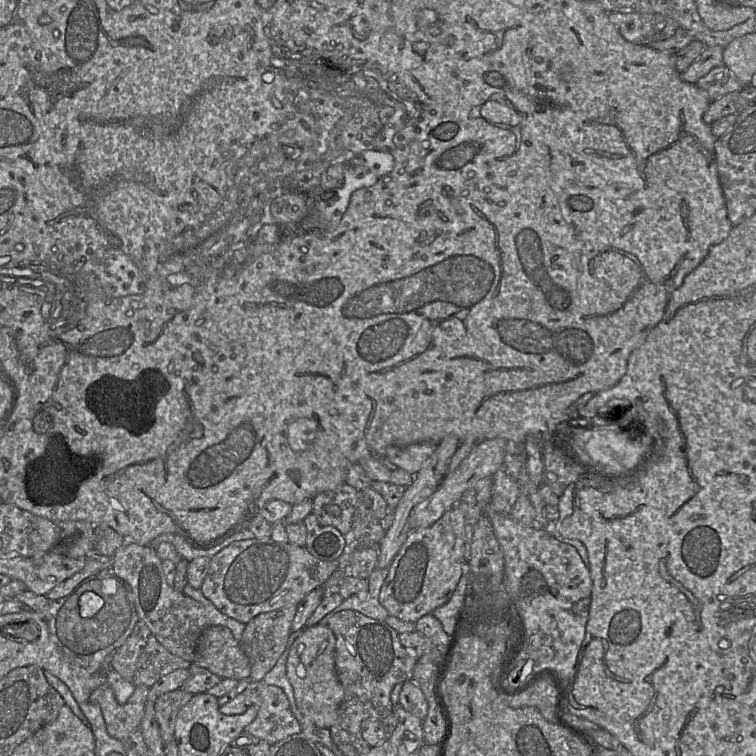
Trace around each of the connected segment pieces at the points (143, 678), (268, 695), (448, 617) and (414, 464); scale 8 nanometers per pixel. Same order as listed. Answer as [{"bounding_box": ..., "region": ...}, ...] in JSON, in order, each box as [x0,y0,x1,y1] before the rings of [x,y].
[{"bounding_box":[110,619,192,687],"region":[[[139,619],[125,643],[118,648],[111,659],[110,667],[134,686],[151,687],[161,677],[178,669],[189,669],[192,664],[169,652],[162,646],[146,623]]]},{"bounding_box":[219,681,302,745],"region":[[[262,681],[251,682],[246,689],[233,700],[222,705],[219,709],[226,715],[243,714],[248,708],[256,707],[257,717],[244,729],[245,732],[265,740],[273,745],[289,736],[301,733],[302,728],[294,716],[289,700],[284,691],[277,686],[268,685]]]},{"bounding_box":[432,573,470,636],"region":[[[464,573],[451,598],[444,605],[432,611],[432,614],[437,618],[443,626],[444,631],[451,636],[454,634],[460,621],[465,618],[466,593],[470,591],[470,576]]]},{"bounding_box":[385,442,437,475],"region":[[[421,442],[407,446],[390,446],[387,448],[385,458],[397,467],[416,475],[423,463],[435,451],[437,444]]]}]

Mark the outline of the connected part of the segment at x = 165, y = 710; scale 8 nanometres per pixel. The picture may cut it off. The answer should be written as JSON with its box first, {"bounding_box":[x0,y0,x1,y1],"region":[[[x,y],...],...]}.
{"bounding_box":[155,689,193,752],"region":[[[177,689],[162,694],[155,701],[155,716],[164,742],[164,752],[165,744],[175,740],[175,724],[179,711],[193,696],[190,692]]]}

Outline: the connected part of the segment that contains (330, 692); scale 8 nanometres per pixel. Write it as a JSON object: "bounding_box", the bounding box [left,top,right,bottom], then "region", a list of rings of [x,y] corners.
{"bounding_box":[286,625,344,728],"region":[[[328,625],[305,627],[293,642],[286,663],[286,675],[294,690],[297,707],[317,727],[330,728],[337,720],[344,689],[335,669],[336,638]]]}

